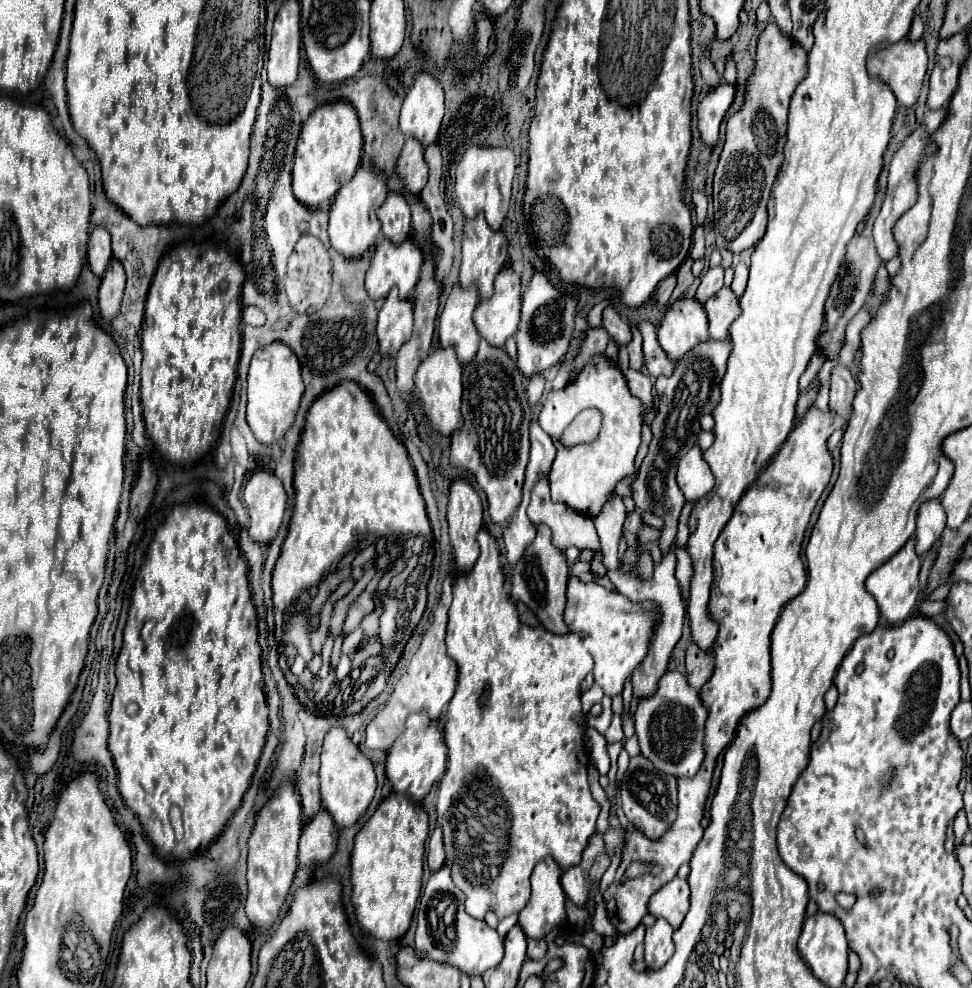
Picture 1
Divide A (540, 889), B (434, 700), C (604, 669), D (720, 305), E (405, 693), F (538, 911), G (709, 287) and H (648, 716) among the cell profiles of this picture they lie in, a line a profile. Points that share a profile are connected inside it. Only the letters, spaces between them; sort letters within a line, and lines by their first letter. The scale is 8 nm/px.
A F
B E
C
D
G
H

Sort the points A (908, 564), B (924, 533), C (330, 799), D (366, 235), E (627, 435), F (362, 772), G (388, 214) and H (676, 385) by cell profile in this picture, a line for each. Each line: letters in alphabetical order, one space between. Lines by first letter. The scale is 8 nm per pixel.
A
B
C F
D
E
G
H

